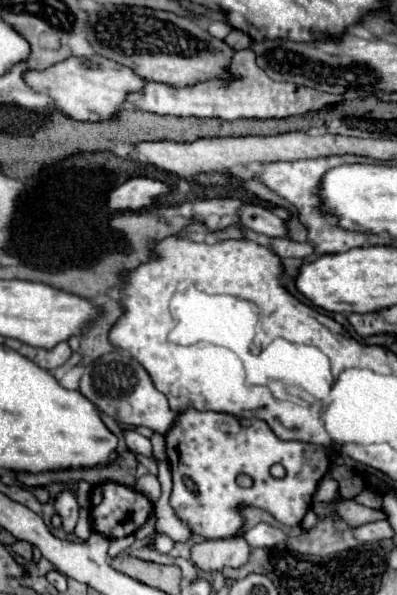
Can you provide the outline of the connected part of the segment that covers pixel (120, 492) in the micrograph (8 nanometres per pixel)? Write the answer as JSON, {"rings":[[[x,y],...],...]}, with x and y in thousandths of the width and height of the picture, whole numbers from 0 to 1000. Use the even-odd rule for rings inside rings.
{"rings":[[[257,812],[232,825],[232,882],[262,903],[287,906],[338,896],[378,869],[378,859],[378,839],[327,818]]]}

